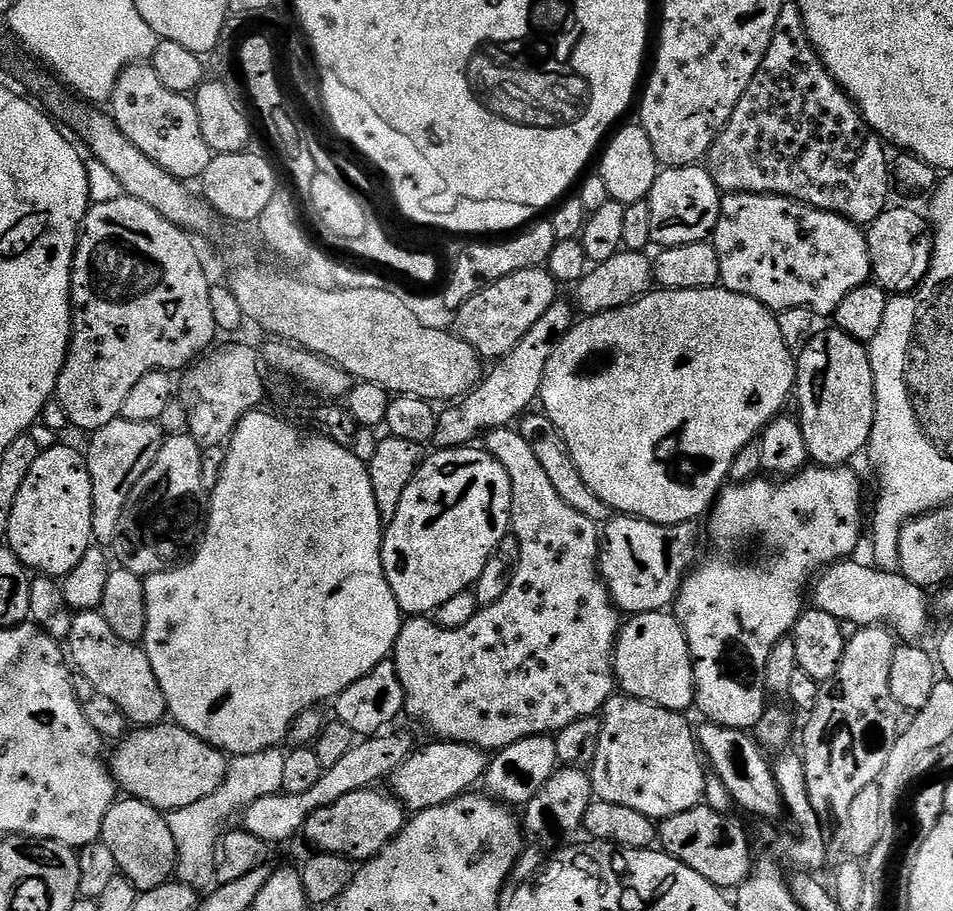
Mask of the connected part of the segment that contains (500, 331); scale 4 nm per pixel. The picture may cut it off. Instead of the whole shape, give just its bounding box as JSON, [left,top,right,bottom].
[455,267,558,362]

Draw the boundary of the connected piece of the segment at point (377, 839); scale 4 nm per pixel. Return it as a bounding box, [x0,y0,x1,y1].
[302,790,406,862]

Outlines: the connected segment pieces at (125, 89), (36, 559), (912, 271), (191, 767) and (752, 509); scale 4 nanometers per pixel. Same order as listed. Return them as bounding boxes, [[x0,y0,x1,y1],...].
[[110,63,214,182],[6,444,93,578],[866,206,933,295],[110,722,229,814],[674,466,866,730]]

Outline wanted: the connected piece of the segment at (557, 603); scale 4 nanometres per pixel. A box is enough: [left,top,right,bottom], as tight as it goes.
[394,426,622,754]

